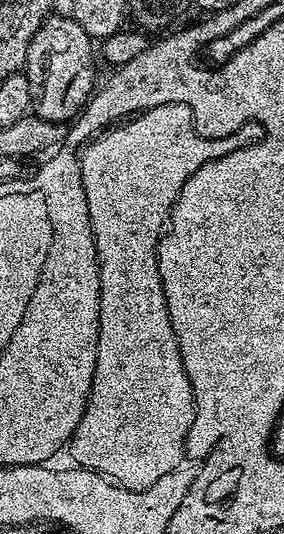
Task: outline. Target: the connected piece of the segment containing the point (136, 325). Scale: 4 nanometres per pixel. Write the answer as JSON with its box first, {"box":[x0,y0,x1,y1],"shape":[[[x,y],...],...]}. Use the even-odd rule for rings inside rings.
{"box":[66,102,264,490],"shape":[[[185,102],[174,104],[162,104],[158,108],[150,108],[143,114],[137,114],[105,129],[96,135],[87,146],[79,151],[80,171],[82,172],[82,188],[86,192],[86,208],[90,212],[90,224],[92,225],[92,245],[94,247],[94,266],[98,271],[98,297],[100,300],[100,327],[98,328],[98,356],[94,364],[94,380],[92,391],[86,404],[86,412],[78,424],[78,428],[72,433],[72,440],[66,447],[66,454],[73,458],[75,465],[81,470],[92,470],[101,474],[104,478],[111,478],[116,485],[127,490],[145,490],[150,484],[158,484],[162,476],[174,472],[174,468],[185,465],[186,451],[184,445],[188,434],[192,430],[192,421],[196,415],[196,401],[192,391],[190,378],[186,368],[182,364],[182,356],[179,355],[178,340],[174,336],[174,328],[170,324],[170,312],[166,308],[166,296],[162,288],[162,280],[156,263],[156,249],[160,247],[160,239],[165,233],[168,219],[172,212],[172,206],[176,203],[177,196],[182,192],[186,180],[202,168],[202,164],[210,164],[222,156],[226,156],[235,150],[243,150],[254,142],[264,139],[264,125],[261,122],[247,122],[238,128],[236,133],[221,138],[204,138],[198,131],[192,119],[190,108]]]}

